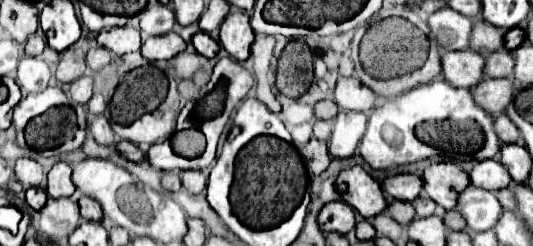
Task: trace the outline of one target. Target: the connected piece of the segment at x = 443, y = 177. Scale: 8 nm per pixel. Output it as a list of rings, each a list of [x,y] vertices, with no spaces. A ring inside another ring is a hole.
[[[431,163],[423,171],[423,189],[425,193],[441,207],[453,209],[457,203],[459,191],[469,185],[469,175],[461,171],[455,163]]]

